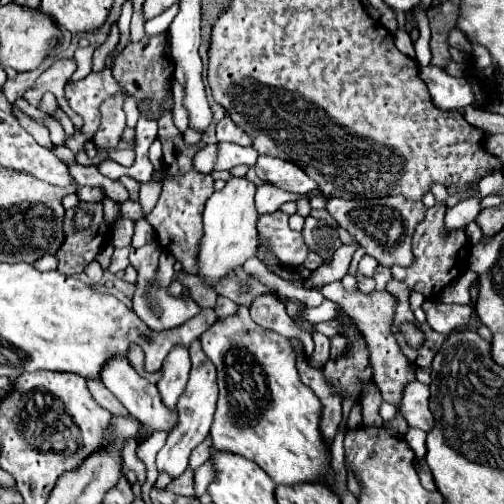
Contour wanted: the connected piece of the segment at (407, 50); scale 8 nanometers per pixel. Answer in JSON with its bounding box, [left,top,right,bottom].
[394,29,414,57]

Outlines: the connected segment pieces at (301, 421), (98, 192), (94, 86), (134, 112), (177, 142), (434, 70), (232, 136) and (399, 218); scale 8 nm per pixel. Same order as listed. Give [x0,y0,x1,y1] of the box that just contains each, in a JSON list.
[[200,305,334,485],[76,187,104,203],[65,69,124,153],[123,96,140,128],[146,109,214,275],[420,65,474,111],[216,115,252,145],[326,197,426,267]]

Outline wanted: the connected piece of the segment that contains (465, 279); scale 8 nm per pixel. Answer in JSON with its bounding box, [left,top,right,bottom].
[440,271,476,303]

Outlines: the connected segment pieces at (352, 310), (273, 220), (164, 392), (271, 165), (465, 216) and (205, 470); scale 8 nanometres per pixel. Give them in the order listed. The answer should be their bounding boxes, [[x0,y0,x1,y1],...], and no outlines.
[[320,281,414,405],[258,211,310,267],[158,347,190,411],[254,157,316,193],[444,197,480,233],[194,463,214,499]]

